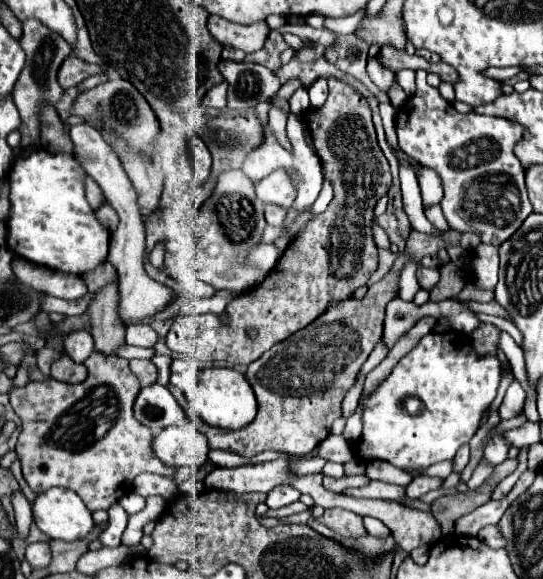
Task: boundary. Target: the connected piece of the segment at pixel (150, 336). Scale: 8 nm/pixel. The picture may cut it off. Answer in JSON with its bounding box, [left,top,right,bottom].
[125,324,157,348]

